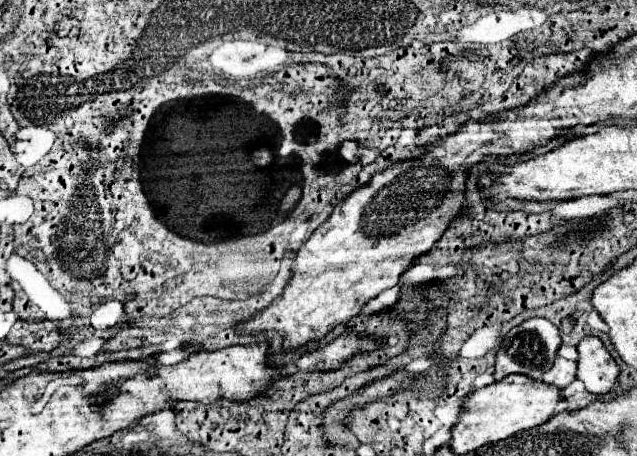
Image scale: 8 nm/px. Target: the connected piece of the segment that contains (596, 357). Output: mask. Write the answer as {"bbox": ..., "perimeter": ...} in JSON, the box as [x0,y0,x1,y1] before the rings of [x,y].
{"bbox":[577,335,619,395],"perimeter":[[[587,335],[577,345],[579,361],[577,361],[577,379],[581,379],[589,393],[603,395],[611,391],[617,381],[619,367],[613,361],[611,353],[605,349],[599,337]]]}

